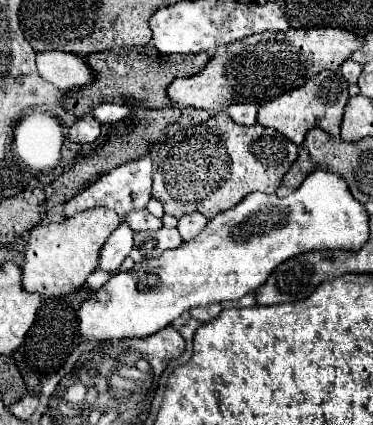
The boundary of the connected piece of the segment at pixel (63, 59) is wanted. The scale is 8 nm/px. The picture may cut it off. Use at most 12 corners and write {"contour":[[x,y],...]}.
{"contour":[[65,51],[37,53],[37,71],[63,95],[95,71]]}

